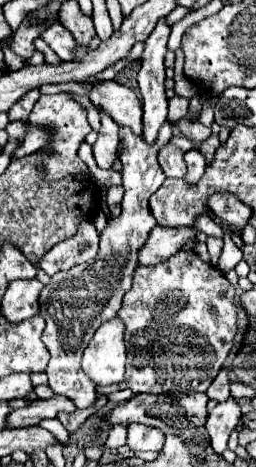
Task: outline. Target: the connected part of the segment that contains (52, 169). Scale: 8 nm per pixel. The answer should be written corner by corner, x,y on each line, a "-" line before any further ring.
70,93
40,97
28,121
32,125
52,125
54,129
50,143
44,147
50,151
50,157
44,159
44,169
46,169
48,179
60,179
60,175
90,175
88,167
78,157
78,147
84,141
84,137
92,131
92,127
88,123
88,111

